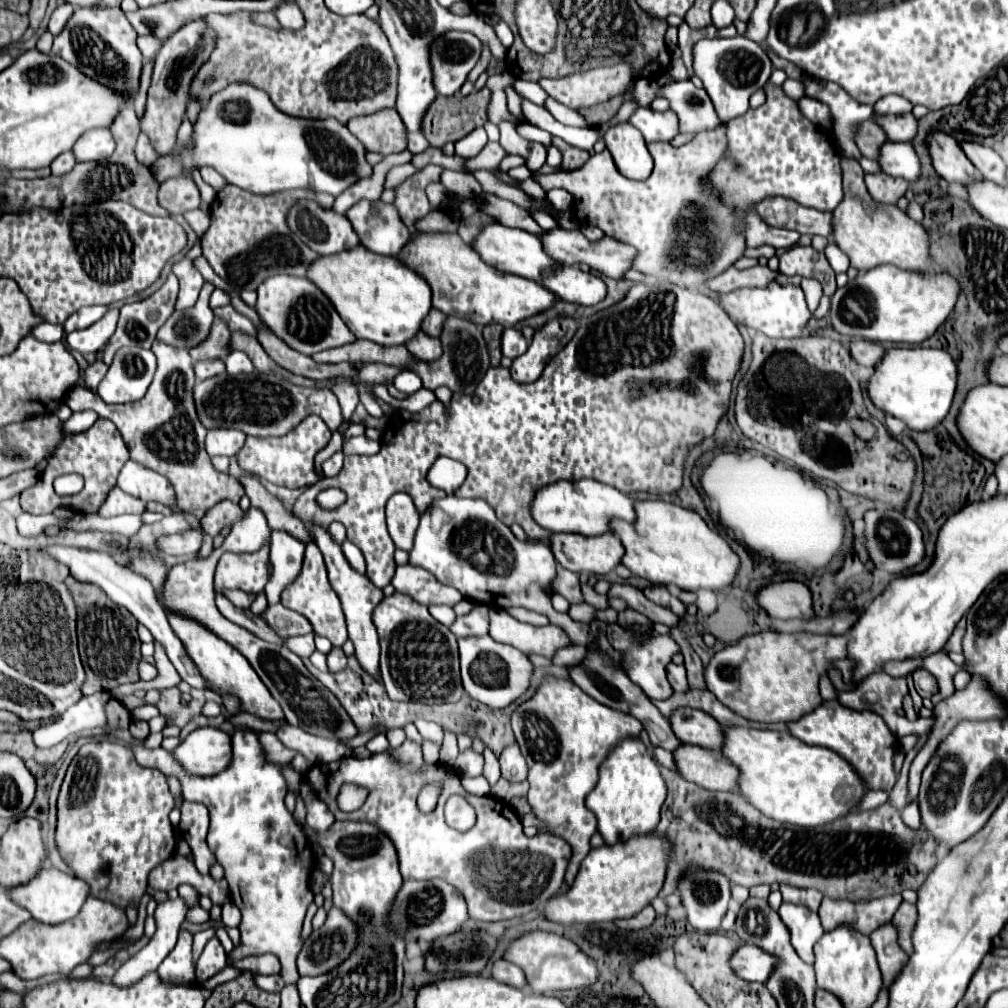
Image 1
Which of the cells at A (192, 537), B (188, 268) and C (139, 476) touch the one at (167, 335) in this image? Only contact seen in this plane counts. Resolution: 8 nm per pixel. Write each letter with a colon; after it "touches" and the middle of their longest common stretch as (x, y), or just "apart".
A: apart
B: touches (195, 302)
C: apart

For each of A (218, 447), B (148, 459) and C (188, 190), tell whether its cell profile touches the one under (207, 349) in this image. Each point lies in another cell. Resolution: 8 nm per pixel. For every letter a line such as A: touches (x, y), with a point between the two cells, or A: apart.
A: apart
B: touches (190, 355)
C: apart

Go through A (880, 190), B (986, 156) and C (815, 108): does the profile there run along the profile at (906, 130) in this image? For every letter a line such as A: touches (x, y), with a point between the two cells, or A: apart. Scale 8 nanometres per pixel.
A: apart
B: apart
C: apart

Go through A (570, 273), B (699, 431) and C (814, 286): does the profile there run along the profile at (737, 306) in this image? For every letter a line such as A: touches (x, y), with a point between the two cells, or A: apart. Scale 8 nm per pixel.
A: apart
B: touches (726, 313)
C: touches (805, 299)

